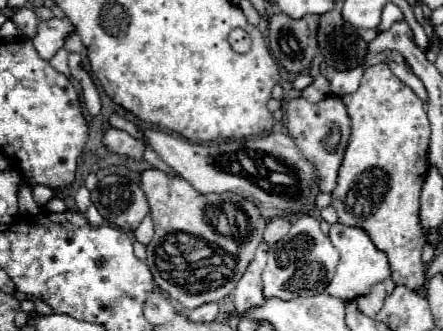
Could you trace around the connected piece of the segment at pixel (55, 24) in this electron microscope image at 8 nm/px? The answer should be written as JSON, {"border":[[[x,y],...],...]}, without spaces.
{"border":[[[54,17],[50,21],[40,21],[38,35],[32,39],[32,43],[42,59],[52,59],[56,55],[56,51],[64,47],[66,37],[74,31],[76,29],[68,17],[62,17],[62,19]]]}

